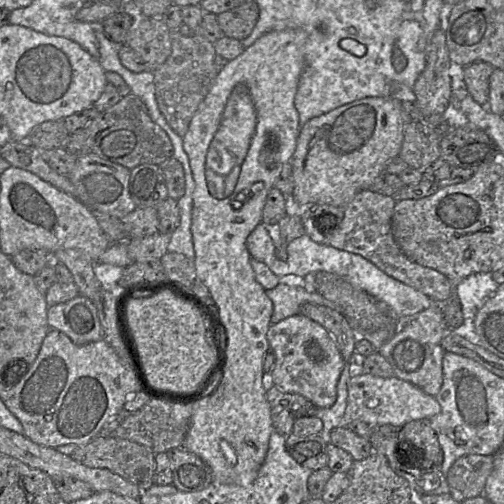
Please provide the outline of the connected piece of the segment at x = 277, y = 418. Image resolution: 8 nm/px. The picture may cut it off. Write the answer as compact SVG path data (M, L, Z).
M267 381L266 398L270 405L274 431L287 437L296 420L319 413L319 409L300 394L285 393Z

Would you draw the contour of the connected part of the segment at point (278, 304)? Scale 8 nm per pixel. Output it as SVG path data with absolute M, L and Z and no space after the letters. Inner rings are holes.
M307 282L297 285L279 283L275 288L266 290L266 294L273 303L272 325L300 314L301 308L305 304L323 305L338 310L335 303L309 288Z

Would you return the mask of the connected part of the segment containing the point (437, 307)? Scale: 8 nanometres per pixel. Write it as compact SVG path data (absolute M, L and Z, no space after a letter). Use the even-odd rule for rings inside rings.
M433 303L429 308L407 319L399 319L400 328L386 341L378 352L391 365L394 376L408 381L426 394L435 397L443 383L442 360L445 350L441 341L452 329L447 324L441 303Z

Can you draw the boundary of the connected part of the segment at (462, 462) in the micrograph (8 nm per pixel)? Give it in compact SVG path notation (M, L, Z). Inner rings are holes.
M466 455L451 465L445 478L453 496L459 500L471 499L483 494L492 470L492 455Z

